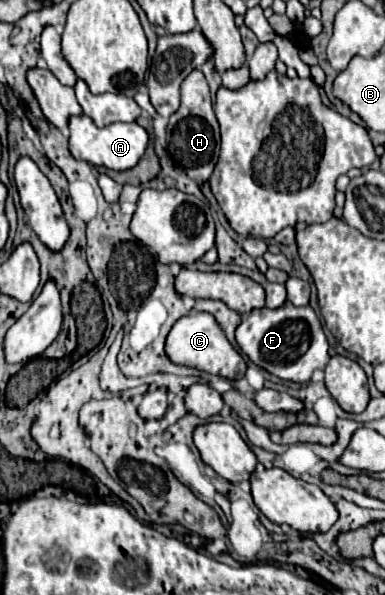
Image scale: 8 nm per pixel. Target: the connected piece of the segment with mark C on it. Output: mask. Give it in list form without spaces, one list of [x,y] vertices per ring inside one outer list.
[[[190,312],[172,326],[172,330],[166,338],[166,356],[174,364],[198,368],[198,370],[204,370],[208,374],[218,374],[228,380],[240,380],[246,372],[244,358],[232,348],[232,344],[224,336],[222,328],[218,328],[218,322],[208,312]]]

